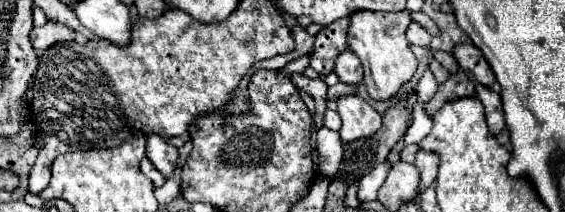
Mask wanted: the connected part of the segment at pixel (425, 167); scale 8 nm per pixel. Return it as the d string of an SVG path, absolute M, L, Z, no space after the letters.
M418 150L414 164L416 164L416 168L420 170L420 186L418 186L418 192L422 194L422 192L436 180L436 174L438 174L438 160L436 160L436 154Z

